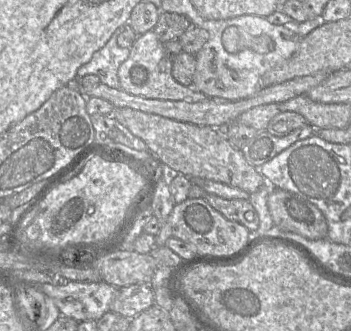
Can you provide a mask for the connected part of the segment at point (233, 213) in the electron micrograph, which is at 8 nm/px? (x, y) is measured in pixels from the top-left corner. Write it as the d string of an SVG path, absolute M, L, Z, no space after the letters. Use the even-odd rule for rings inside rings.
M205 191L203 192L202 198L228 220L238 222L245 226L250 233L258 229L259 216L248 200L224 199Z

